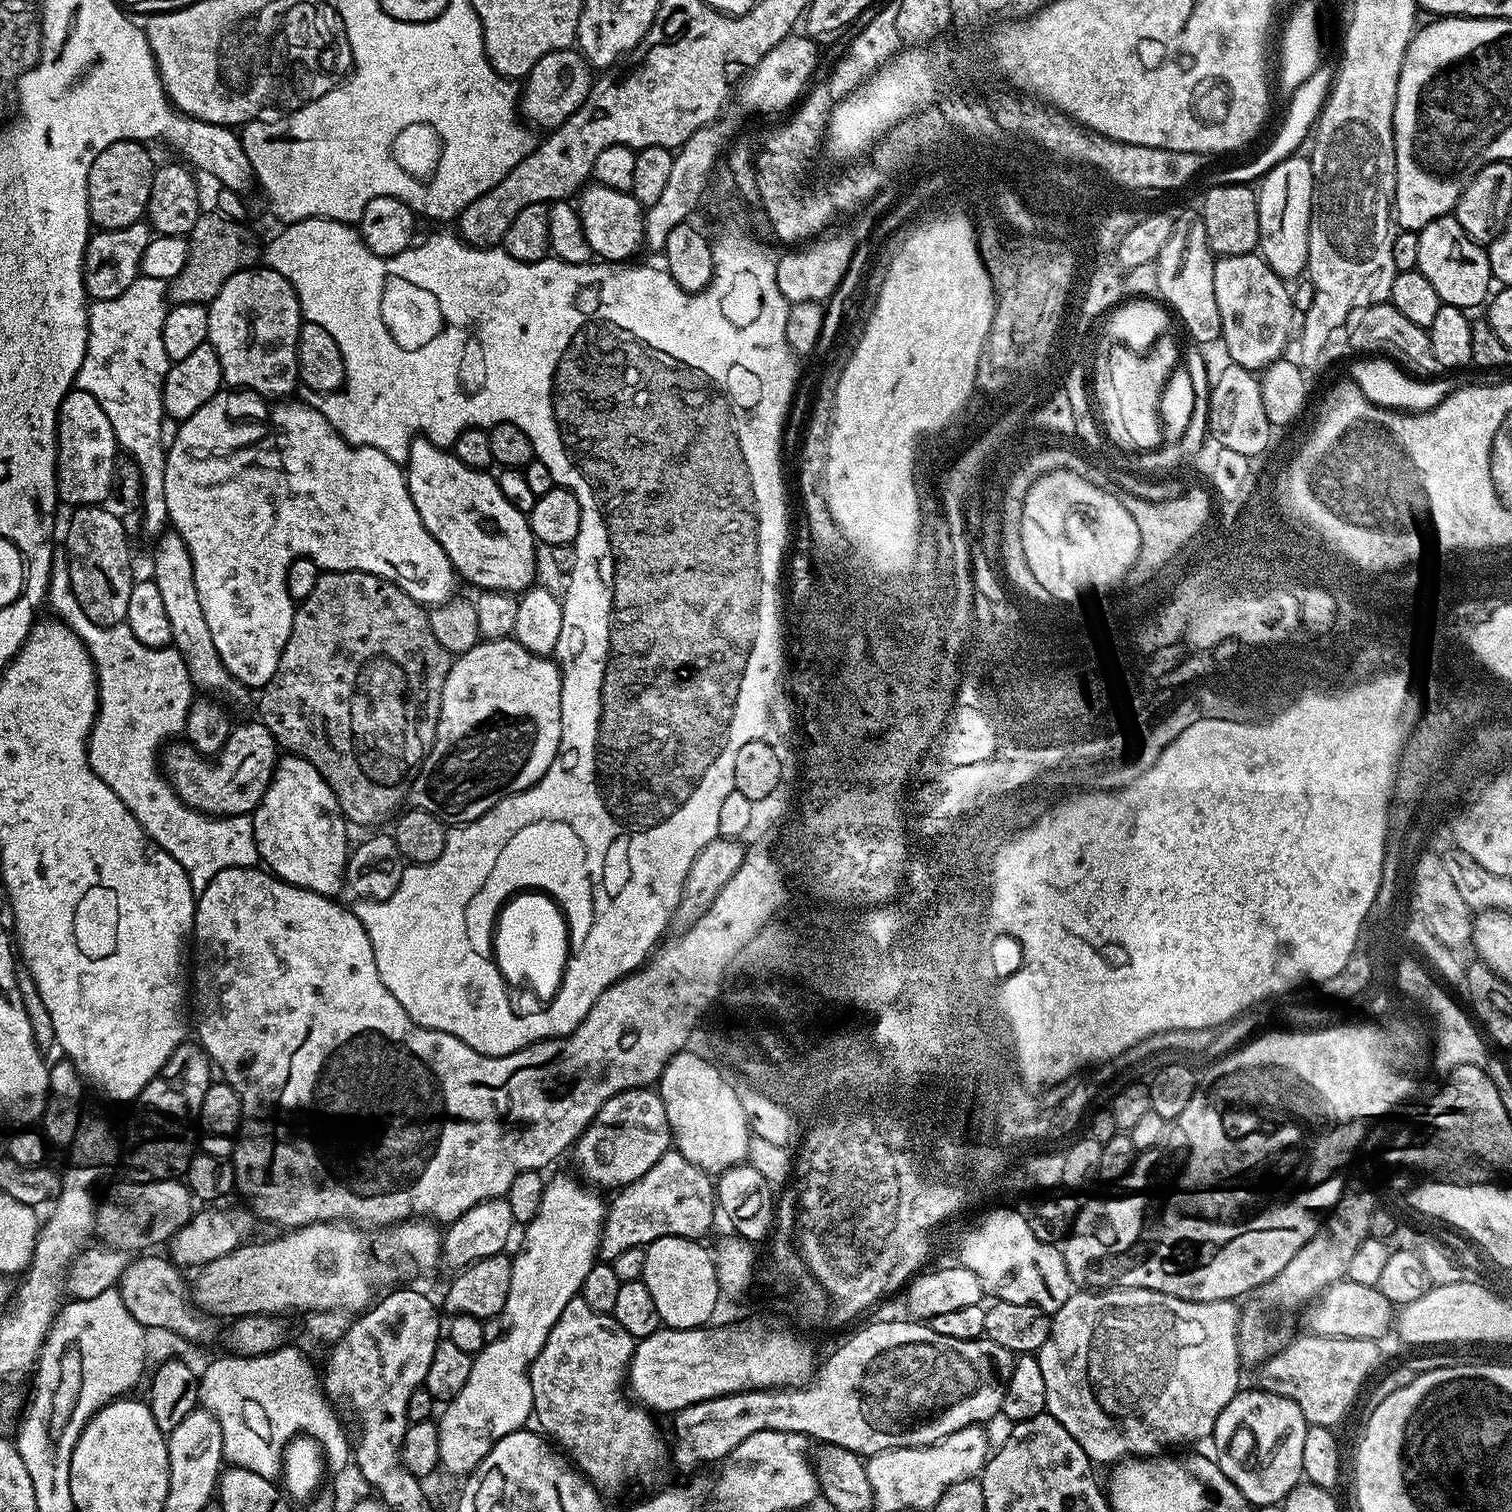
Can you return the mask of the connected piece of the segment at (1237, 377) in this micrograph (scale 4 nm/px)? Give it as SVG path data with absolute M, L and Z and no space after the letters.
M1227 363L1222 374L1217 379L1215 377L1211 383L1206 407L1208 430L1217 447L1251 458L1259 458L1258 456L1267 450L1268 439L1274 433L1274 427L1267 420L1260 381L1253 369Z

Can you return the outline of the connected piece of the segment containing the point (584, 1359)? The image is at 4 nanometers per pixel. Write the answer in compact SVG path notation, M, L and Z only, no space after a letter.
M577 1298L568 1303L566 1310L562 1310L562 1318L554 1322L546 1338L546 1346L542 1346L538 1358L532 1360L532 1368L528 1372L532 1410L535 1423L540 1423L539 1431L555 1441L566 1453L567 1459L600 1490L622 1487L624 1476L636 1476L654 1467L666 1456L666 1440L660 1437L656 1416L647 1407L635 1408L624 1401L626 1377L635 1349L636 1340L618 1326L611 1314L596 1312L586 1306L584 1300Z

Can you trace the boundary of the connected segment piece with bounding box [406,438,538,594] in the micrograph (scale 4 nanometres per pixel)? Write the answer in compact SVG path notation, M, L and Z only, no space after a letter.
M416 438L408 451L406 475L410 498L414 502L414 510L418 510L418 518L422 518L422 526L426 526L426 530L438 538L442 550L446 550L446 558L450 558L456 567L457 577L461 581L469 580L476 590L485 592L523 594L533 587L538 541L532 535L527 515L514 510L514 506L506 502L496 476L491 471L466 466L451 451L429 440Z

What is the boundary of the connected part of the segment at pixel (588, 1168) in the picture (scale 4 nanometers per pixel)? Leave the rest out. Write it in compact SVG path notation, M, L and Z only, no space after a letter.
M651 1087L627 1088L614 1094L614 1098L607 1100L602 1110L598 1110L587 1130L576 1137L570 1156L576 1159L575 1171L589 1185L600 1190L619 1190L642 1178L642 1174L646 1174L646 1170L650 1170L650 1166L654 1166L654 1162L672 1147L672 1131L659 1091Z

